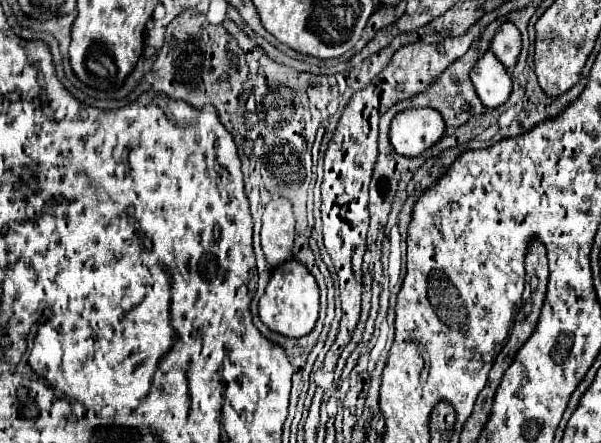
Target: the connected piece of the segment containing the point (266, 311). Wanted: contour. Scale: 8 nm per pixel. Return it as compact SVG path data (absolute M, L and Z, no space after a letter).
M289 260L275 268L267 284L267 290L259 300L261 322L273 332L279 332L289 338L301 338L313 330L317 316L319 316L319 286L313 274L297 260Z

